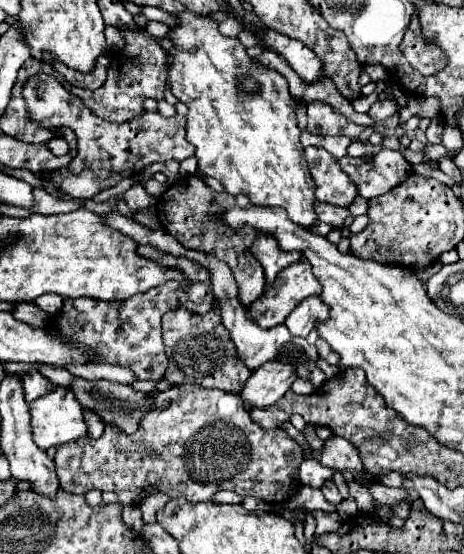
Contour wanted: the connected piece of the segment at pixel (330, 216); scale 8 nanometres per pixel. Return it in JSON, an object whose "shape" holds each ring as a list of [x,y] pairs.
{"shape":[[[317,202],[315,204],[315,212],[317,212],[317,218],[319,222],[327,222],[331,226],[343,226],[345,218],[349,216],[349,210],[347,208],[341,208],[341,206],[333,206],[333,204],[325,204],[325,202]]]}

